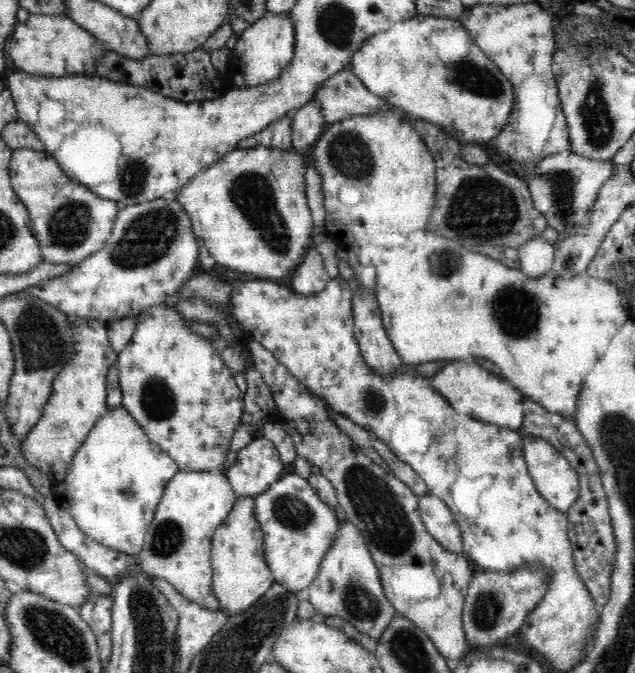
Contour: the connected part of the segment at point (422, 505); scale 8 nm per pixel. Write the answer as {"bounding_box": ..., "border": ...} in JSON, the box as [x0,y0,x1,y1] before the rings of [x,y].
{"bounding_box":[419,494,463,551],"border":[[[432,494],[422,496],[419,498],[419,511],[426,530],[446,550],[463,551],[460,527],[444,501]]]}

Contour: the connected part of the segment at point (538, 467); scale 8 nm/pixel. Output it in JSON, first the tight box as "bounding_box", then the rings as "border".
{"bounding_box":[523,435,579,513],"border":[[[524,435],[523,453],[528,467],[528,472],[540,491],[540,495],[559,512],[567,513],[579,498],[579,476],[577,470],[572,467],[570,461],[556,448],[552,448],[550,442],[545,442],[538,437]]]}

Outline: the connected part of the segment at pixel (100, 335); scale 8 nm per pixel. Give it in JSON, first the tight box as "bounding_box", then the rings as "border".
{"bounding_box":[21,316,119,484],"border":[[[68,316],[68,321],[76,328],[76,352],[54,380],[51,398],[21,447],[26,462],[42,471],[53,484],[66,478],[68,466],[72,464],[76,450],[82,446],[96,422],[108,410],[108,372],[110,366],[117,366],[119,357],[119,353],[110,348],[108,323],[77,316]]]}

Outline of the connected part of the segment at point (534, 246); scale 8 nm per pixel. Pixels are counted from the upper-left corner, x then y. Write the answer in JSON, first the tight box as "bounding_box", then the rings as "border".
{"bounding_box":[519,236,554,277],"border":[[[540,236],[524,242],[519,248],[519,269],[529,277],[546,274],[552,270],[554,261],[554,247]]]}

